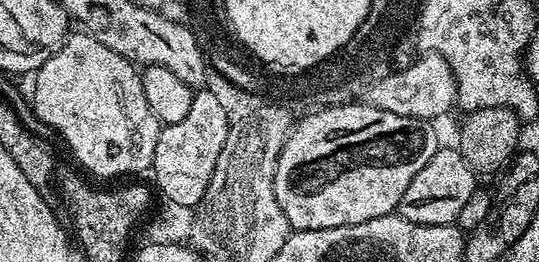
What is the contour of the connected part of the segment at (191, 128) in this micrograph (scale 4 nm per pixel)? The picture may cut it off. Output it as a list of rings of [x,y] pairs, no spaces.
[[[207,90],[193,91],[186,118],[163,125],[158,146],[154,146],[150,176],[156,179],[155,187],[158,192],[160,187],[159,195],[163,199],[195,209],[206,194],[206,186],[210,186],[210,174],[214,174],[214,166],[218,166],[218,154],[222,154],[222,146],[226,146],[229,127],[226,109],[214,94]]]

